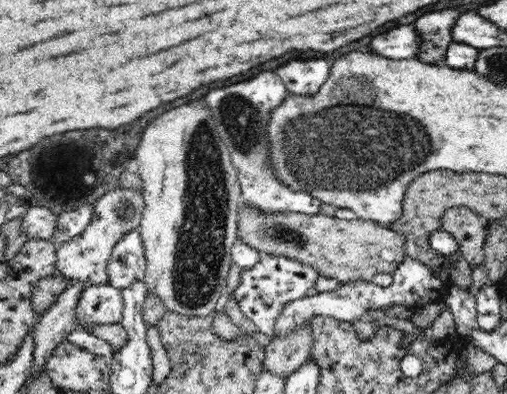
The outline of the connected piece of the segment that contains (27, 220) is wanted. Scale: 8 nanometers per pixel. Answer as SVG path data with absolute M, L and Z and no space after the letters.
M29 207L21 218L21 229L29 240L51 240L58 227L59 217L45 207Z

